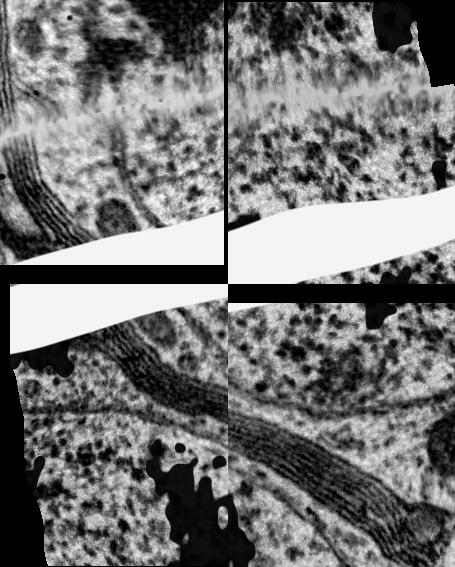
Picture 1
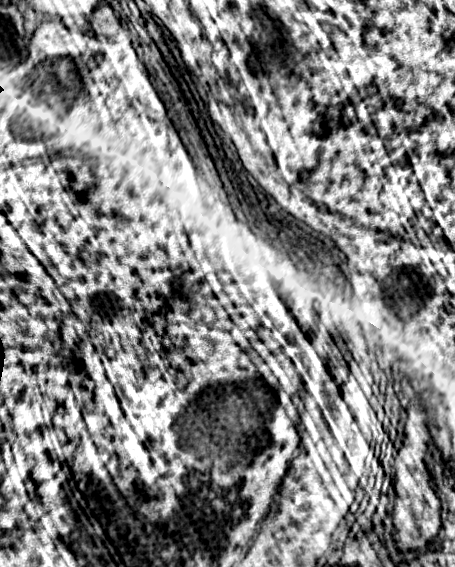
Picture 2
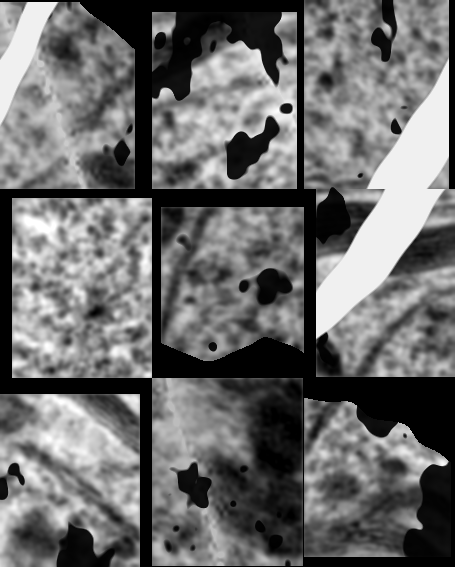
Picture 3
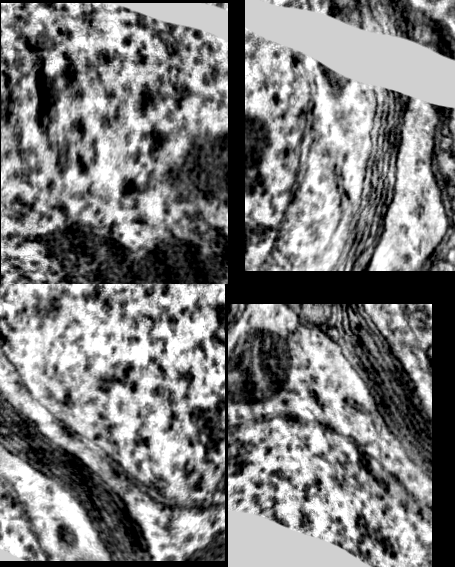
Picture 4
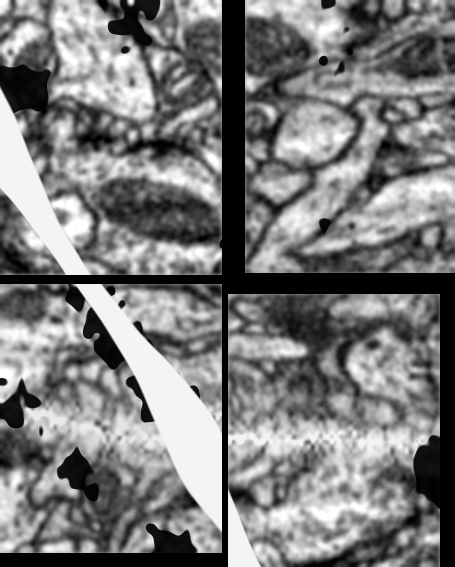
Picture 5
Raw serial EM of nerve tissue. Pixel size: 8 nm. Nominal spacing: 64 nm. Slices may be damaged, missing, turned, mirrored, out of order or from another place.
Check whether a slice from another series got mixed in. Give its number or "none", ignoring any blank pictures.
5

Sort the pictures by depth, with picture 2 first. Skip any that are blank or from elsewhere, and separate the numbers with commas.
2, 4, 3, 1

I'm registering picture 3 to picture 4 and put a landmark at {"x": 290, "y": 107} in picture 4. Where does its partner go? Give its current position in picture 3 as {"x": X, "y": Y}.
{"x": 30, "y": 480}

